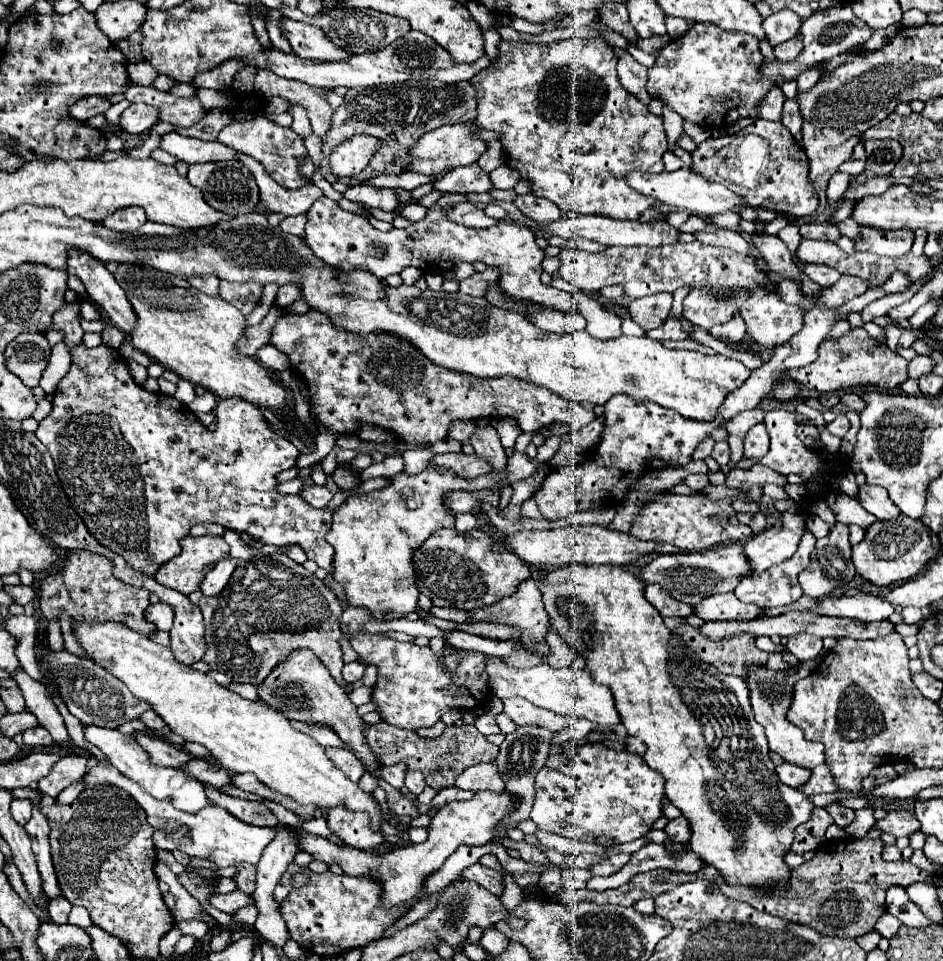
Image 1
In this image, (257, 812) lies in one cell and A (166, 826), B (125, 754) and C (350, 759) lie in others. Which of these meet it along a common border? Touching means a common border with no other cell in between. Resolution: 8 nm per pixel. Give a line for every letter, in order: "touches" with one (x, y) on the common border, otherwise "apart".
A: touches (240, 819)
B: touches (206, 794)
C: apart

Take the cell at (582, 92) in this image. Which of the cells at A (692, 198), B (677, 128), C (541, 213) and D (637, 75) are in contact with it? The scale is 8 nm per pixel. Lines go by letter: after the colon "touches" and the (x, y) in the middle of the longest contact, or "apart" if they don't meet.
A: touches (636, 189)
B: touches (665, 133)
C: touches (549, 200)
D: touches (620, 80)

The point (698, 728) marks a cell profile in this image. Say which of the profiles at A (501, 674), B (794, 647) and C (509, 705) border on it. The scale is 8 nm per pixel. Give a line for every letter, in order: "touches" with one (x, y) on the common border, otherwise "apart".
A: touches (610, 691)
B: apart
C: apart

